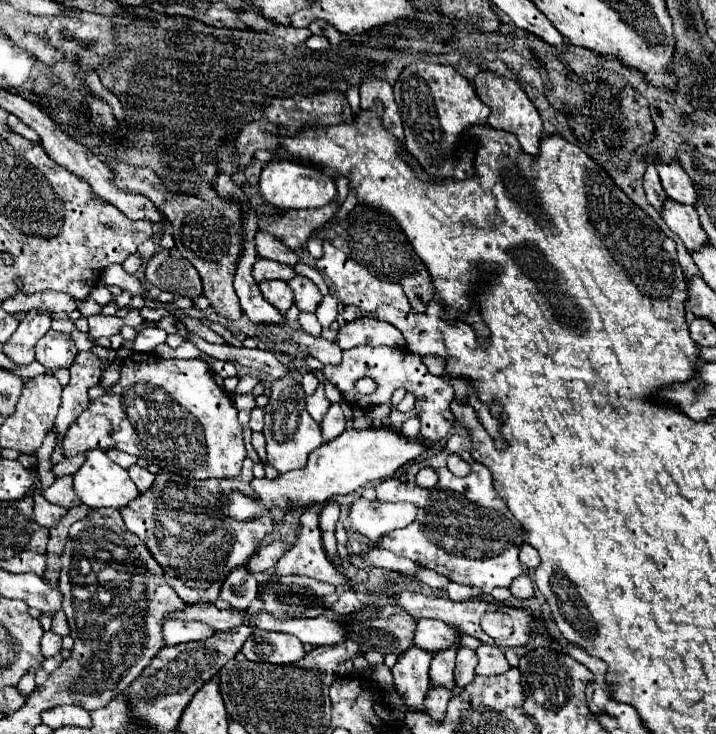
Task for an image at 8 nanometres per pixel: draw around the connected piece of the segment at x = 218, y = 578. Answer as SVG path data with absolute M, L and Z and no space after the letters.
M246 459L242 473L234 479L190 481L180 475L160 471L154 485L122 509L126 527L146 543L158 565L164 569L168 585L184 603L214 603L220 595L226 575L230 575L234 567L242 567L272 531L274 523L266 513L250 523L204 521L204 517L226 519L226 515L222 515L220 497L226 497L234 491L254 495L250 491L250 481L254 479L252 467L256 463L260 463L260 459Z

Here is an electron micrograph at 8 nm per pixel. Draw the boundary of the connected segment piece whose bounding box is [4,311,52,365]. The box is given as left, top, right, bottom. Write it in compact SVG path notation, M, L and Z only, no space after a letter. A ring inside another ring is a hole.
M30 311L18 325L14 335L4 343L4 355L16 365L28 365L34 361L34 345L50 329L50 313Z

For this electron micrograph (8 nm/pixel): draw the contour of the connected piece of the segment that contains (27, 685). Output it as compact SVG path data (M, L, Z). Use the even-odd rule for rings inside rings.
M30 669L30 673L26 673L26 675L18 681L16 689L22 691L22 695L30 695L30 691L34 691L34 687L36 687L36 683L34 683L34 669Z

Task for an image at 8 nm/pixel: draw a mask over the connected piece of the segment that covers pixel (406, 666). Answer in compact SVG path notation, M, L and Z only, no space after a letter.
M410 647L406 653L402 653L392 667L394 675L394 687L398 695L402 695L404 705L408 711L418 711L424 713L424 699L426 691L430 689L430 679L428 679L428 667L430 667L432 655L418 649Z

